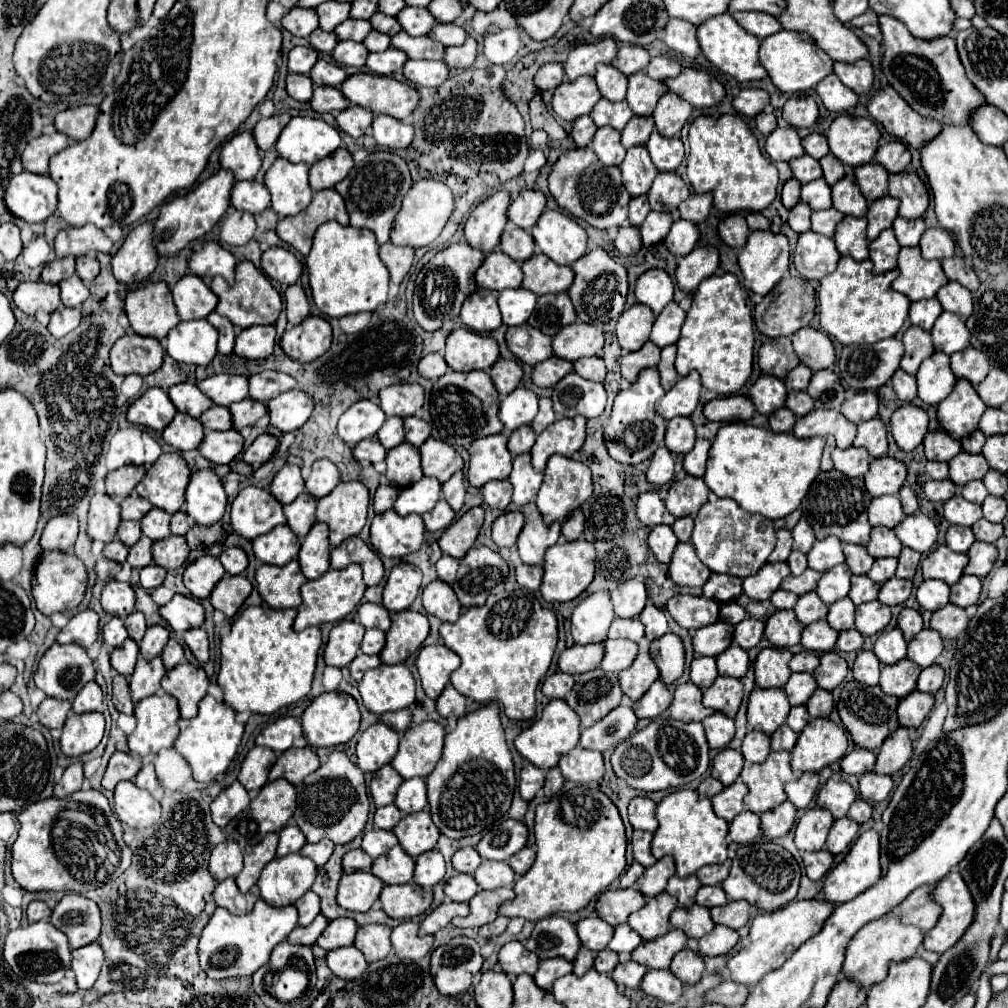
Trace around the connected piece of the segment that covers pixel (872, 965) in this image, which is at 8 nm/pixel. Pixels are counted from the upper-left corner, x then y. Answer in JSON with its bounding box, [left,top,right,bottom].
[843,886,941,988]

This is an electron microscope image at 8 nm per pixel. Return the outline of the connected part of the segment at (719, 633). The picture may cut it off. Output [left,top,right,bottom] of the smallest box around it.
[693,620,733,656]

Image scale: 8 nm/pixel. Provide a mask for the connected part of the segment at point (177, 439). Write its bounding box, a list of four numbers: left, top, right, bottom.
[163,414,203,450]

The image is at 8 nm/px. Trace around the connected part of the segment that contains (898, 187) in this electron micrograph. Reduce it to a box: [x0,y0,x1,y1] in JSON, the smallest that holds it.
[889,172,929,220]

